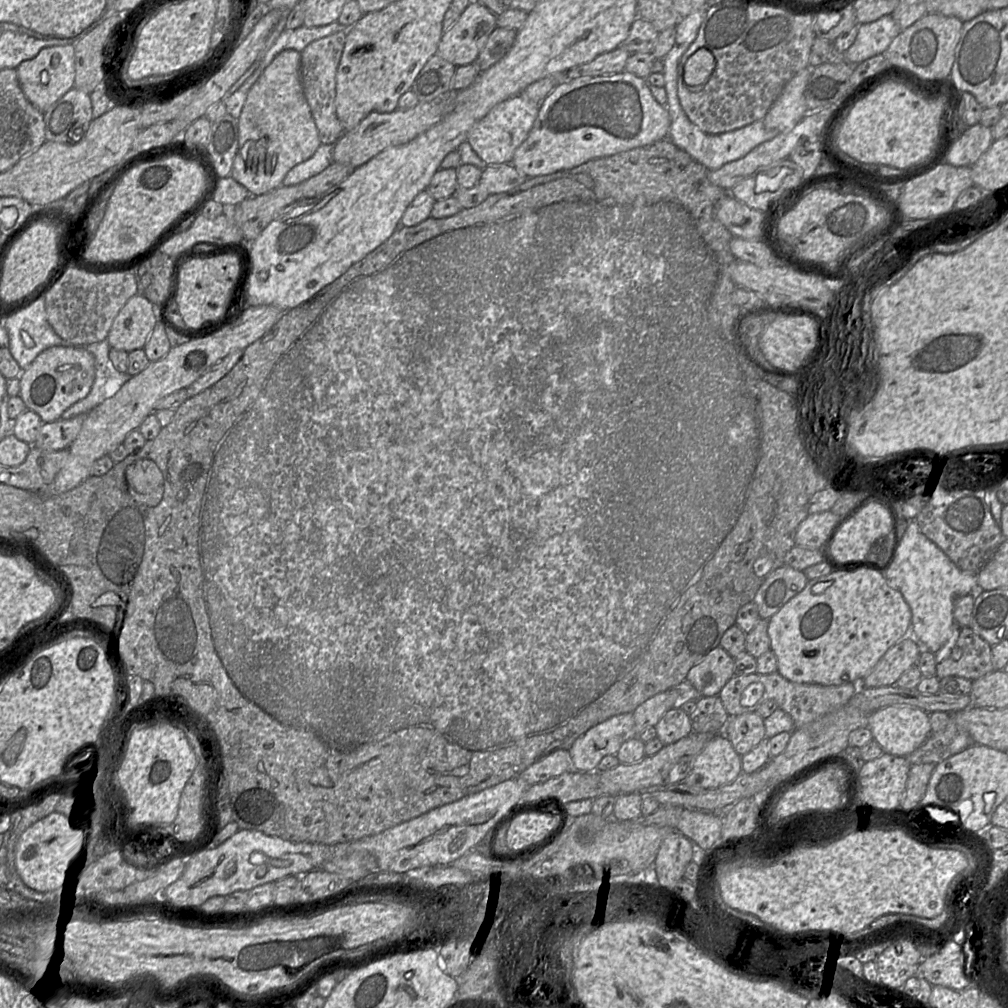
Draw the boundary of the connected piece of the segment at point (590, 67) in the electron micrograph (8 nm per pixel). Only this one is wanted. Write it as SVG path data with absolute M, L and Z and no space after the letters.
M622 46L597 56L589 63L574 67L566 73L567 80L582 77L608 76L625 71L630 53Z

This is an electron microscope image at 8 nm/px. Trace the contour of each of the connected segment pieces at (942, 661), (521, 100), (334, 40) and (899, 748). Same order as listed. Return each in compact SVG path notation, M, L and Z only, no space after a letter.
M954 620L954 631L935 653L936 676L957 676L971 681L994 671L992 646L970 627L961 627Z
M522 94L498 103L469 130L467 142L487 165L511 163L515 150L527 138L534 124L539 105Z
M346 30L336 32L309 43L301 51L301 81L304 95L323 144L334 145L344 134L344 128L336 114L336 73L346 41Z
M892 705L868 717L873 739L884 753L906 757L931 734L929 713L910 705Z

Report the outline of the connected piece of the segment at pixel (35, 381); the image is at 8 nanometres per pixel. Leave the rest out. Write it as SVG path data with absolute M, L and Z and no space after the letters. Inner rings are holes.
M52 346L42 351L19 376L19 396L26 408L38 414L44 423L57 421L62 413L90 392L95 379L95 359L86 346Z

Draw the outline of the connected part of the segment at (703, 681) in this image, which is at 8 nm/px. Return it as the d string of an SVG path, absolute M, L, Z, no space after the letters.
M719 646L689 670L686 680L697 689L701 697L717 696L734 676L734 660Z

